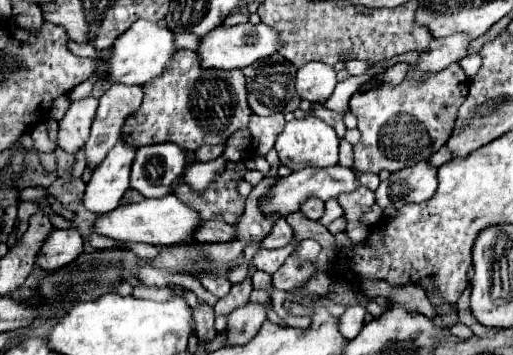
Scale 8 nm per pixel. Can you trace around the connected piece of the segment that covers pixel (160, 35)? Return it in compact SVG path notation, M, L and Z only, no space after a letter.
M139 19L135 21L133 27L129 27L113 45L111 55L103 61L105 63L105 73L101 73L103 79L113 81L113 83L125 83L125 85L145 85L151 79L159 77L165 71L167 61L175 53L175 43L173 43L175 33L169 31L167 27L161 27L159 23Z

